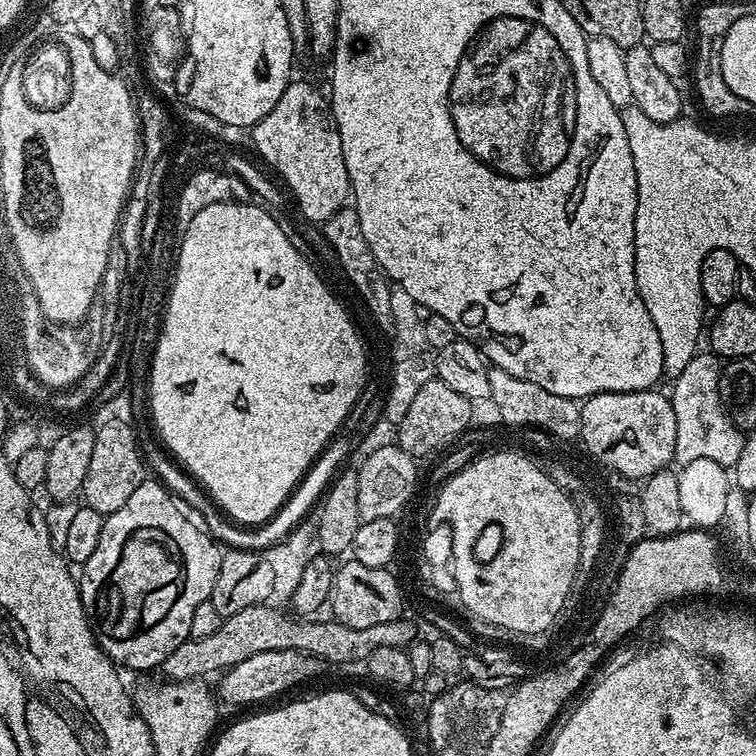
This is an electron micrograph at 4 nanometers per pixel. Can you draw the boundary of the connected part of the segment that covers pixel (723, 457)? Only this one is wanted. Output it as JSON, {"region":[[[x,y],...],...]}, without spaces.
{"region":[[[708,350],[699,351],[690,360],[682,374],[675,377],[670,399],[674,406],[677,425],[675,438],[675,461],[679,465],[697,459],[714,460],[727,468],[735,467],[741,457],[745,433],[728,418],[718,394],[718,378],[722,367],[721,359]]]}

